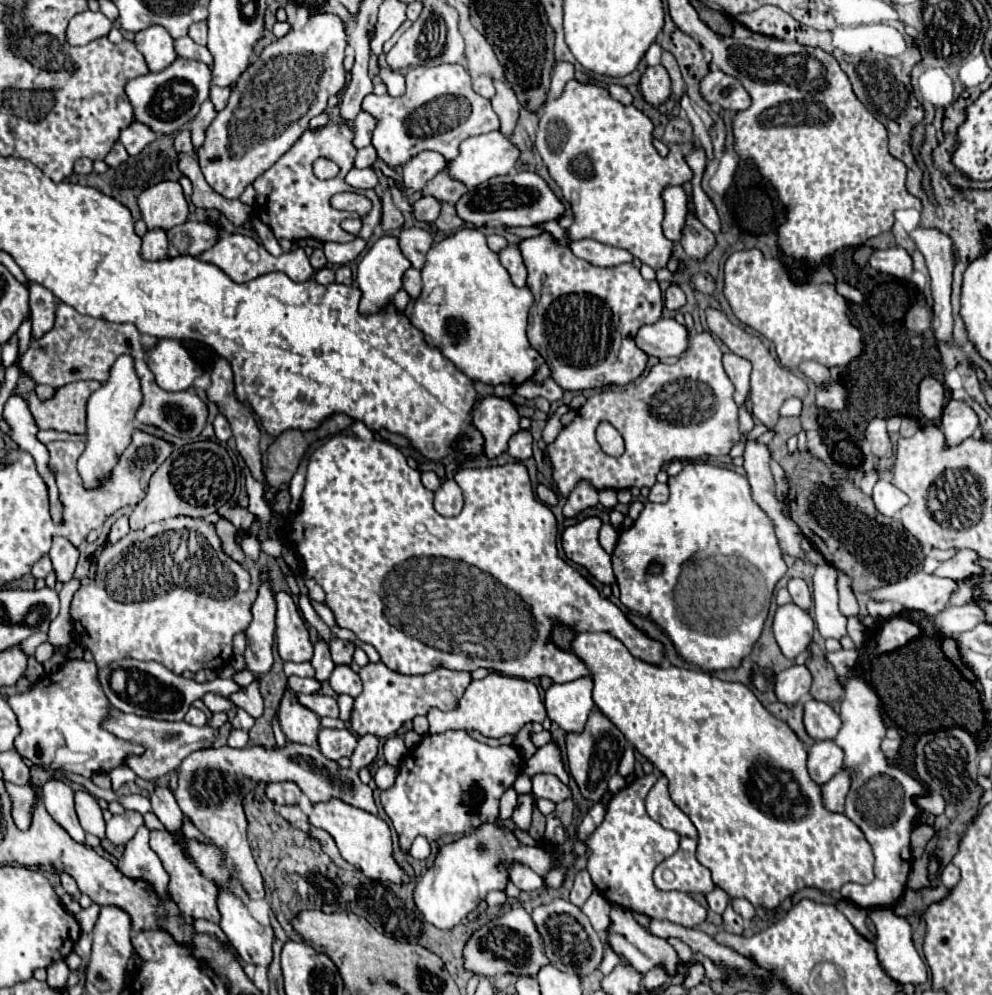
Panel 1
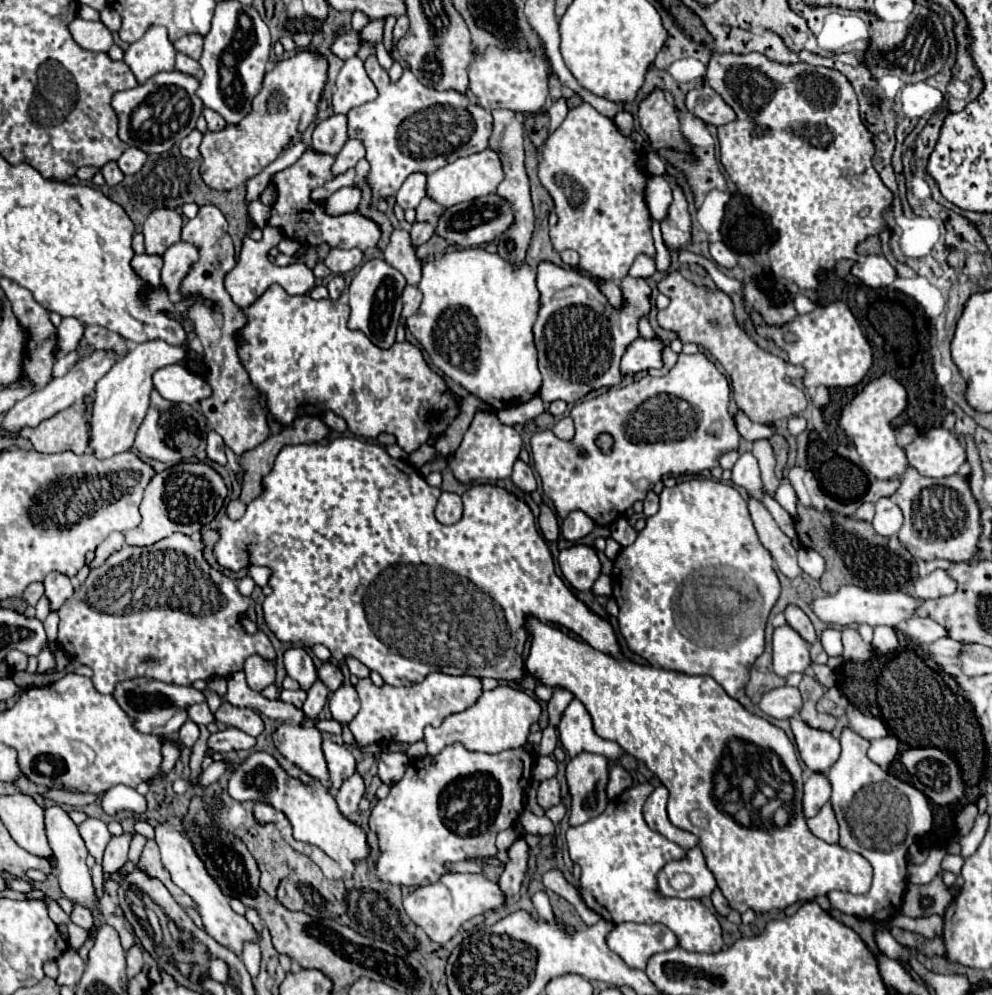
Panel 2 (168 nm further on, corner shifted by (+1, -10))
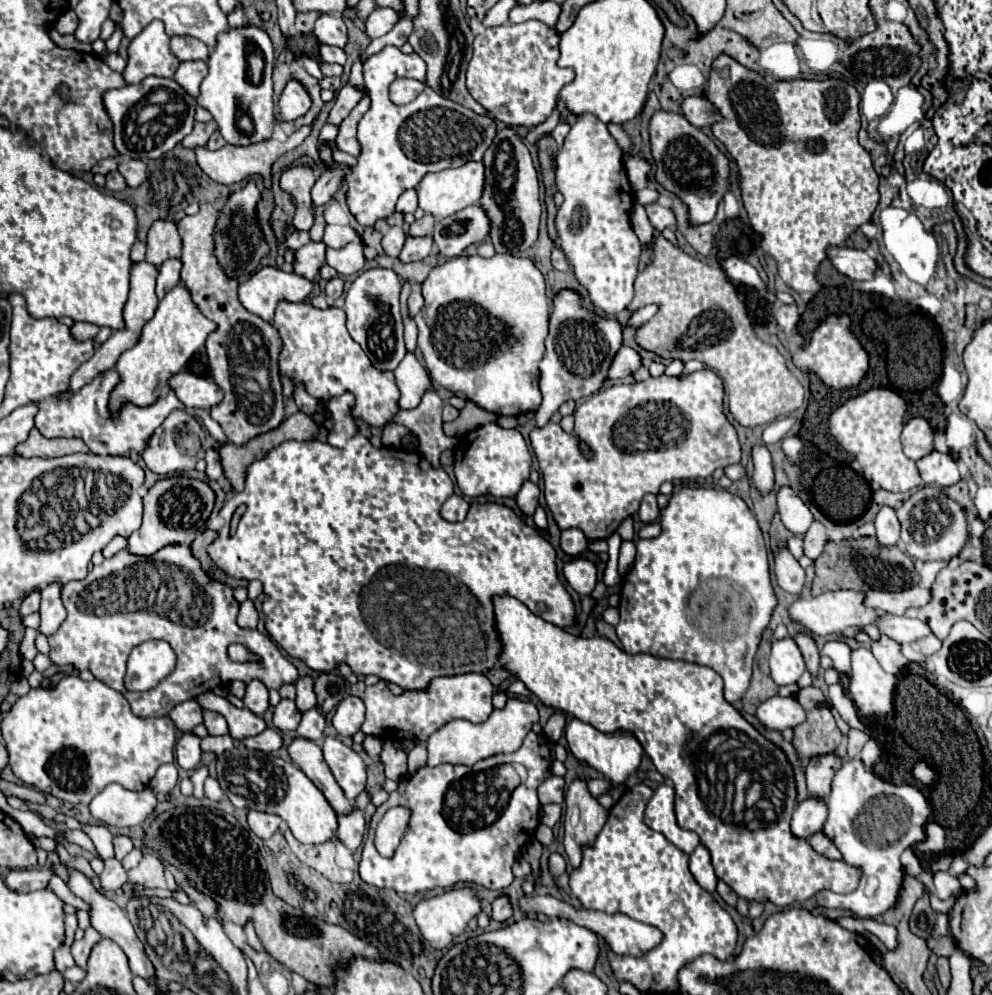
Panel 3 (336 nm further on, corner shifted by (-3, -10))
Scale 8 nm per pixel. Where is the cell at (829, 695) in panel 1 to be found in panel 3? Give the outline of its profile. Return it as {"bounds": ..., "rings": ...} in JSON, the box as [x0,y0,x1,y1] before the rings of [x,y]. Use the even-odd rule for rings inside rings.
{"bounds":[794,685,842,759],"rings":[[[810,685],[802,687],[796,695],[800,705],[806,711],[806,721],[794,729],[794,747],[800,759],[810,759],[834,751],[840,745],[842,733],[836,727],[836,721],[830,709],[824,705],[824,693]]]}

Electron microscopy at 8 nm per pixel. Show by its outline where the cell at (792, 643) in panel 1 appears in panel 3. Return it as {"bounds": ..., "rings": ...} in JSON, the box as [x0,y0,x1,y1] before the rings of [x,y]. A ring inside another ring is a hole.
{"bounds":[770,637,804,685],"rings":[[[784,637],[772,643],[770,653],[770,671],[776,685],[790,685],[800,679],[804,673],[804,657],[792,637]]]}

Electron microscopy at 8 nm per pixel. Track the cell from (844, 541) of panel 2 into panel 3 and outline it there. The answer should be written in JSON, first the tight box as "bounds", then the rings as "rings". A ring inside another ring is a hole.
{"bounds":[812,537,918,595],"rings":[[[858,537],[858,539],[844,539],[840,543],[828,541],[824,545],[822,555],[814,561],[816,567],[816,577],[814,577],[814,585],[812,585],[812,595],[820,595],[826,591],[834,591],[834,589],[876,589],[876,591],[902,591],[908,589],[912,585],[918,583],[918,573],[914,571],[914,563],[908,557],[908,553],[904,553],[902,549],[898,549],[896,545],[886,547],[880,545],[876,541],[876,537]]]}

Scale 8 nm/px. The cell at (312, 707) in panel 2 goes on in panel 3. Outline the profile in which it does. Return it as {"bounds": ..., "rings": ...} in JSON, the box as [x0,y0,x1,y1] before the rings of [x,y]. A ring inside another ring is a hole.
{"bounds":[296,707,326,741],"rings":[[[312,707],[308,709],[308,713],[302,715],[302,721],[296,729],[296,733],[300,737],[306,737],[306,739],[312,739],[312,741],[322,741],[324,737],[324,727],[326,727],[326,719],[324,719],[324,713],[320,713],[320,707]]]}

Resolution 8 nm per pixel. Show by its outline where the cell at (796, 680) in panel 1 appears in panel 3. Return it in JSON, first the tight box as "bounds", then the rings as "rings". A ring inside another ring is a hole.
{"bounds":[756,695,806,731],"rings":[[[774,695],[770,699],[766,699],[758,711],[756,717],[760,719],[760,723],[766,729],[776,729],[776,731],[784,731],[786,727],[796,727],[806,719],[806,713],[802,709],[802,705],[794,699],[794,697],[780,697]]]}

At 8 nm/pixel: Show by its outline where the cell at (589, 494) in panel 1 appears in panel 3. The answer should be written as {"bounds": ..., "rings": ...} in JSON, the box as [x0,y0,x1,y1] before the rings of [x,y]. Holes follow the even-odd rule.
{"bounds":[560,529,588,557],"rings":[[[566,529],[566,531],[562,531],[560,547],[566,555],[578,557],[588,547],[588,539],[584,537],[584,533],[580,533],[580,529]]]}

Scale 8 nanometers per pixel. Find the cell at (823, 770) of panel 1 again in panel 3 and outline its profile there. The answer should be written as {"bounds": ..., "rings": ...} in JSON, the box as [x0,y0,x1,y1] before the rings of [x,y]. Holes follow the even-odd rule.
{"bounds":[792,797,828,837],"rings":[[[806,797],[792,815],[792,835],[810,837],[824,827],[826,817],[828,805],[824,801],[816,801],[816,797]]]}

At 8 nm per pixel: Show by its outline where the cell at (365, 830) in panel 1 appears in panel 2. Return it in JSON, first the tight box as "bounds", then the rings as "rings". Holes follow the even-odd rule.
{"bounds":[228,753,368,861],"rings":[[[250,753],[240,767],[236,767],[228,779],[228,793],[236,801],[264,801],[274,809],[282,811],[290,825],[296,841],[304,841],[320,847],[332,859],[350,859],[360,861],[368,855],[368,845],[364,839],[364,831],[358,825],[352,825],[336,807],[336,801],[328,791],[320,785],[306,785],[300,779],[290,777],[280,763],[270,753]]]}

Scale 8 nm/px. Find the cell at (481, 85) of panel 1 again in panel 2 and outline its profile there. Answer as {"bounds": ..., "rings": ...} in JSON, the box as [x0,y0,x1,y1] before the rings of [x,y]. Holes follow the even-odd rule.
{"bounds":[470,45,552,115],"rings":[[[494,45],[470,63],[470,91],[476,95],[478,105],[486,111],[494,109],[512,109],[514,113],[534,115],[538,113],[548,97],[548,77],[552,73],[550,61],[546,55],[538,55],[532,49],[498,49]]]}

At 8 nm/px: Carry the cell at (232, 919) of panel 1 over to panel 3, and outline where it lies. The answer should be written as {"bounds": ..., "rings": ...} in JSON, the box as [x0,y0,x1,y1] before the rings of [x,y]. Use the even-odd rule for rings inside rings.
{"bounds":[178,881,218,921],"rings":[[[186,881],[186,885],[180,883],[178,887],[180,887],[180,891],[184,891],[192,899],[192,903],[204,915],[204,921],[208,921],[212,917],[218,919],[218,905],[216,905],[216,901],[212,901],[212,897],[204,897],[204,893],[200,893],[194,885],[190,885],[190,881]]]}

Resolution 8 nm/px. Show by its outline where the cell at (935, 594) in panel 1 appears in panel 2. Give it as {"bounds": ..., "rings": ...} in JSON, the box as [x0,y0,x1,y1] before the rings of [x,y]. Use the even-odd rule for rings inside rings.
{"bounds":[810,585,922,629],"rings":[[[846,585],[834,595],[812,599],[810,609],[822,623],[830,627],[850,627],[856,623],[856,625],[870,625],[870,627],[888,625],[888,627],[900,629],[904,621],[908,621],[908,617],[914,615],[916,605],[920,603],[922,601],[908,597],[908,593],[902,593],[902,591],[868,591],[856,585]]]}

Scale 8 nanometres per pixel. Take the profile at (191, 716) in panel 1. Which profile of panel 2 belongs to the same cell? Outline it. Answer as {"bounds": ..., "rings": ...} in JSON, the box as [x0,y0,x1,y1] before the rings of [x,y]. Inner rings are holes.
{"bounds":[180,721,200,749],"rings":[[[186,721],[186,723],[182,725],[182,729],[180,729],[180,743],[182,743],[184,747],[192,749],[192,745],[198,741],[198,737],[200,737],[198,725],[192,723],[192,721]]]}

